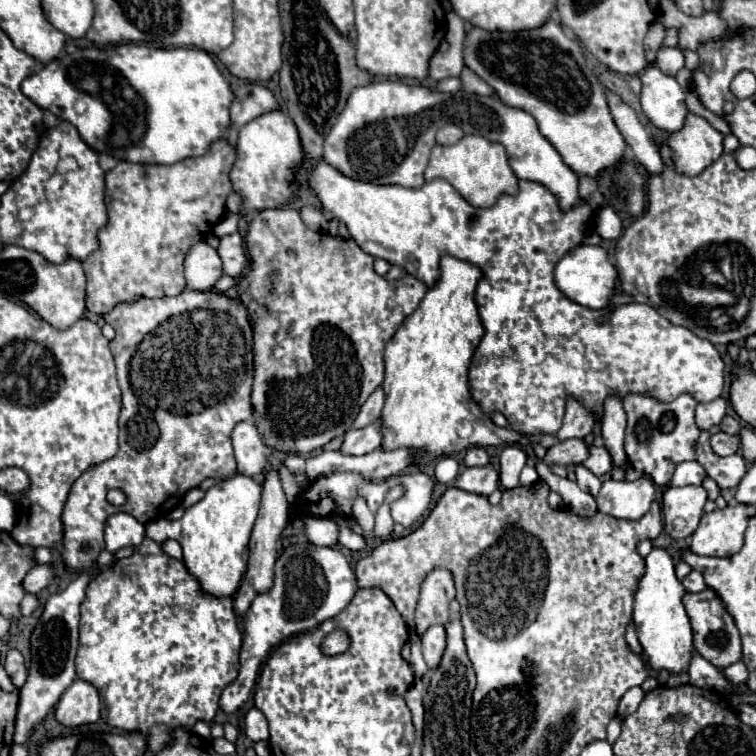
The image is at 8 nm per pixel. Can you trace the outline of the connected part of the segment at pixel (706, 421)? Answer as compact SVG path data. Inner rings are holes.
M722 397L710 401L710 403L700 403L696 407L696 425L702 431L708 431L710 427L718 425L726 413L726 401Z

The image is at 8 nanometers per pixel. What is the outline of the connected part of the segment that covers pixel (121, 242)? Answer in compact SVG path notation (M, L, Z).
M226 137L214 141L202 157L184 159L174 165L138 165L120 161L106 173L106 207L108 225L100 229L100 247L84 261L86 273L86 309L98 315L106 315L112 307L124 301L132 301L138 295L144 297L170 297L186 289L184 257L202 241L214 225L226 213L226 199L232 193L228 173L236 161L236 149Z

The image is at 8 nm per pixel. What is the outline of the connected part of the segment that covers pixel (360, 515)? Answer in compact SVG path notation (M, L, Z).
M356 499L356 523L362 527L364 531L364 539L372 541L374 539L374 515L370 513L368 505L364 503L364 499Z

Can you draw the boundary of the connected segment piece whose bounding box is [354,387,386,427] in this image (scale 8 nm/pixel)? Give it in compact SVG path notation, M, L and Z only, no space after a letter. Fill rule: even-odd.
M378 387L370 397L368 397L368 401L362 405L362 409L360 409L360 413L358 413L358 417L356 417L356 421L354 421L354 427L366 427L366 425L370 425L374 419L378 419L380 417L380 411L382 411L382 407L384 407L384 389L382 387Z

